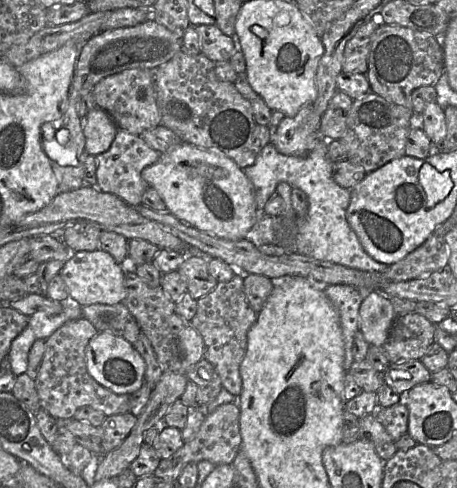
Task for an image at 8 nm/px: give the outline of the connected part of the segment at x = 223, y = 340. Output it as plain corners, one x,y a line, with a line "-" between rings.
234,276
228,282
218,282
210,293
197,300
196,315
189,323
203,338
204,359
215,368
222,387
236,397
242,391
240,365
247,350
247,335
257,319
246,299
243,281
241,276

